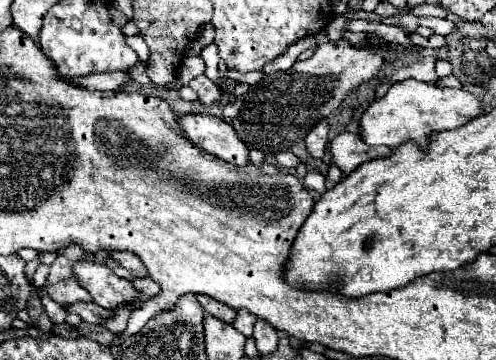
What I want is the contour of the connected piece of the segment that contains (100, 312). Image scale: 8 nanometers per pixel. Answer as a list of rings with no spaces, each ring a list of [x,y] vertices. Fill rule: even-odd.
[[[77,302],[77,304],[73,304],[73,306],[67,306],[67,312],[79,314],[81,320],[83,320],[83,322],[89,322],[89,324],[103,324],[103,322],[109,318],[109,314],[111,314],[109,310],[97,306],[95,302],[89,302],[89,304]]]

